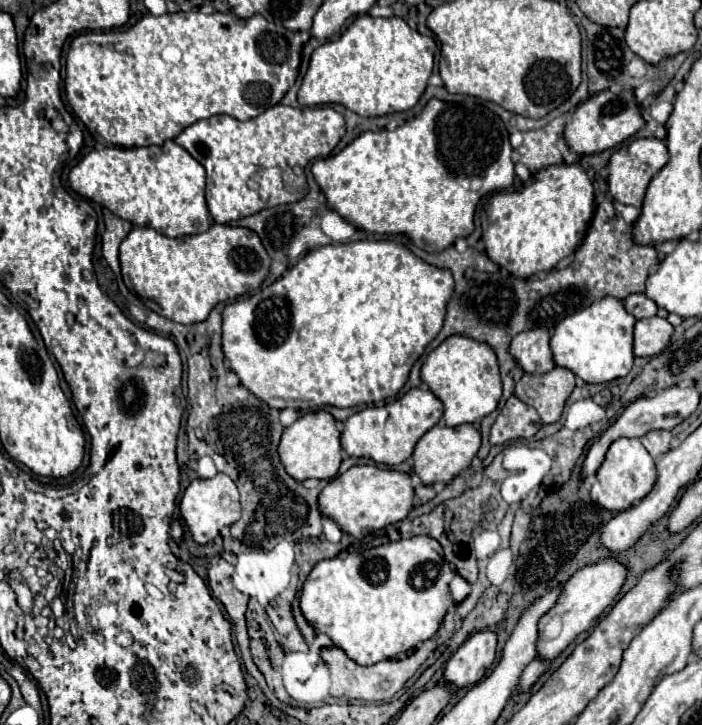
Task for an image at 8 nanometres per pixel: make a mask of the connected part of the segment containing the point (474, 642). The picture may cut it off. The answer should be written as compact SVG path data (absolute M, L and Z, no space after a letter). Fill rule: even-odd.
M490 630L476 632L452 654L444 668L444 682L456 688L474 686L482 680L486 670L494 662L496 634Z

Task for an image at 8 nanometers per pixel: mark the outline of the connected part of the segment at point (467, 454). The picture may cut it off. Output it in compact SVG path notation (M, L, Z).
M436 424L430 428L416 444L414 450L414 472L422 478L424 484L448 484L456 474L460 474L464 468L470 466L472 458L476 456L480 448L480 430L472 424L460 424L456 428Z

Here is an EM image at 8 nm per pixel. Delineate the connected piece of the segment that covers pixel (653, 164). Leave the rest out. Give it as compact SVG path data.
M658 138L632 140L628 146L614 152L608 162L608 170L610 170L608 190L610 190L612 198L616 198L622 204L632 204L632 206L640 208L650 180L666 162L668 162L668 148L666 148L664 140L658 140Z

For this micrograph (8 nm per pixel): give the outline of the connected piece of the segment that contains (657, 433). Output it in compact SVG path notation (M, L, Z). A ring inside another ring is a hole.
M652 430L652 432L644 434L644 436L640 438L640 442L644 444L644 448L646 448L654 458L658 458L658 456L662 456L664 452L670 450L672 432L668 432L668 430Z

